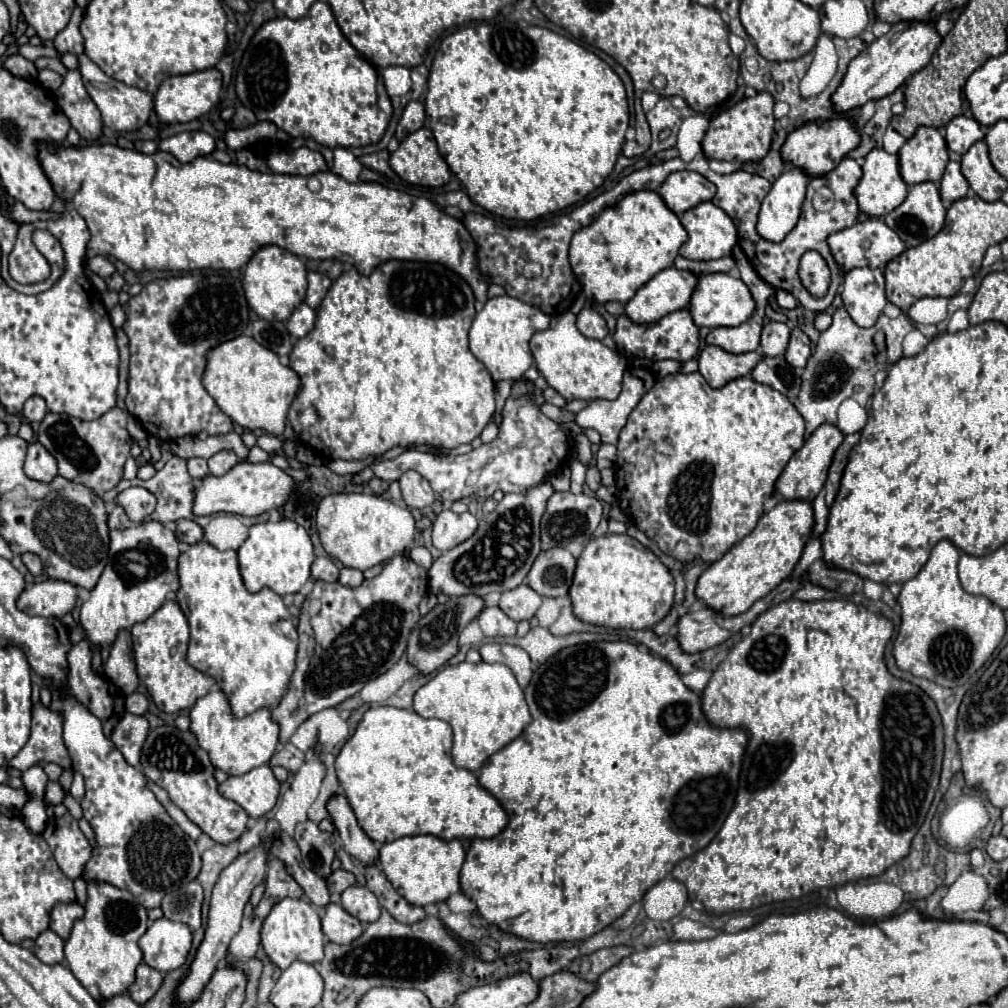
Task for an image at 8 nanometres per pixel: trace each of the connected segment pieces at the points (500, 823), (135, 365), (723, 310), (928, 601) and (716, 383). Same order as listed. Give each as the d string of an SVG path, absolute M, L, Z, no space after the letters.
M373 707L363 715L353 737L343 745L335 759L337 779L341 793L353 807L361 829L379 843L389 843L401 837L433 835L443 841L453 839L491 839L499 835L509 817L501 803L479 785L475 773L461 769L453 763L453 731L451 725L441 719L425 719L413 709L397 707Z
M195 271L171 279L155 279L141 289L139 295L125 303L125 325L123 331L131 345L131 365L129 365L129 393L127 411L139 419L145 431L161 441L175 439L181 435L197 435L207 431L209 435L225 435L233 431L233 421L217 407L213 397L205 391L201 375L205 369L207 349L229 341L231 337L243 335L249 325L249 309L243 297L241 279L219 273L219 271Z
M733 273L701 275L689 301L689 313L697 327L737 327L749 319L755 309L755 301L747 285Z
M939 541L917 577L903 583L897 597L901 605L901 629L893 645L897 667L925 677L941 687L965 685L993 655L1005 635L1005 615L987 597L967 593L957 577L959 549L951 541Z
M707 345L699 357L699 373L705 377L705 381L717 389L723 387L725 383L737 379L737 377L745 377L751 373L751 369L757 365L759 355L757 353L741 353L741 355L733 355L723 351L721 347L713 347Z

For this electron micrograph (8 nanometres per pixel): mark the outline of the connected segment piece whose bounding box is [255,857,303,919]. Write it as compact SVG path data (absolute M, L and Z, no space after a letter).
M271 857L269 859L269 871L267 871L267 881L265 881L267 889L265 895L259 903L259 907L255 909L255 915L265 919L267 913L285 897L303 897L303 889L299 887L299 883L291 877L291 873L285 869L285 863L281 859Z

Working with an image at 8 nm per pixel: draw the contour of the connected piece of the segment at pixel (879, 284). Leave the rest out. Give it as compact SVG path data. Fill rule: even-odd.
M869 267L847 271L841 299L859 327L873 327L887 305L883 271Z

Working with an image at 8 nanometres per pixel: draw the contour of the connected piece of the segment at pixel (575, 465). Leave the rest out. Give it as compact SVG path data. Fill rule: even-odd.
M573 461L571 463L571 491L579 493L583 483L585 483L585 471L587 467L581 461Z

